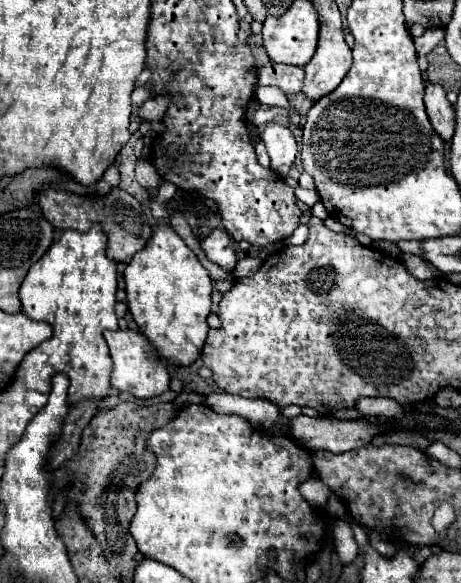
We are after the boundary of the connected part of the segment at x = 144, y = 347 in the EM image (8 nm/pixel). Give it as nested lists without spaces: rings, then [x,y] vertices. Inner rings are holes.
[[[106,330],[104,332],[106,344],[110,348],[110,356],[114,360],[114,374],[112,374],[112,386],[118,392],[128,392],[136,398],[152,398],[152,396],[160,396],[162,392],[168,390],[170,384],[170,376],[166,370],[166,364],[154,356],[152,346],[148,344],[148,340],[144,340],[144,336],[140,332],[132,332],[132,330]]]

